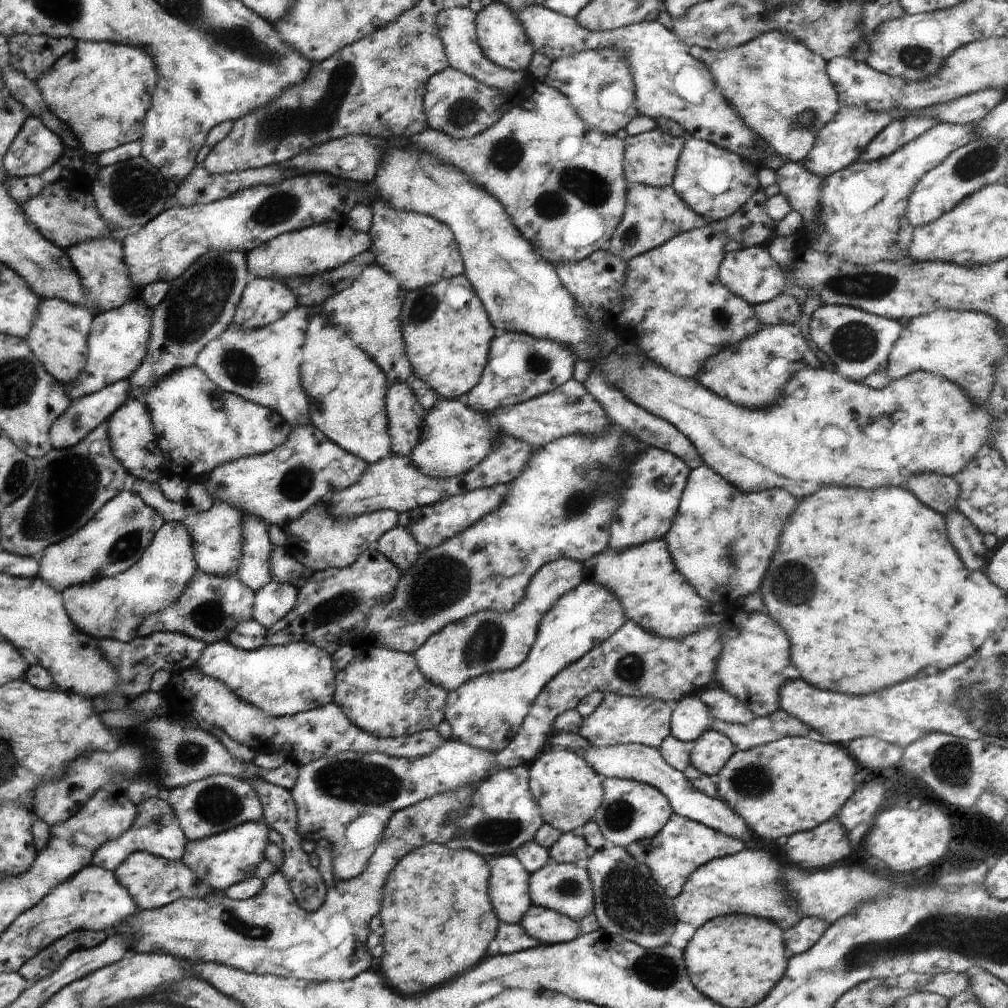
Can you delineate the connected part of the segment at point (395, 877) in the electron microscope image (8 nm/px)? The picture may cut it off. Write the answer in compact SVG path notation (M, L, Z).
M426 843L403 856L388 873L383 888L379 910L384 935L381 944L384 952L380 968L390 988L398 990L404 997L432 990L430 986L448 983L454 976L475 967L488 950L490 941L497 935L499 920L489 897L490 867L484 856L470 849L450 849L438 843Z

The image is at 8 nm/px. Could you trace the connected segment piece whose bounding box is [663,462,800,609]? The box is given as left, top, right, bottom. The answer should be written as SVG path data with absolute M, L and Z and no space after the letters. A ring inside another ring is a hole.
M703 462L689 472L671 529L663 539L667 542L678 572L688 584L693 586L702 598L717 608L724 609L733 602L741 602L746 595L760 590L770 558L778 550L778 538L788 517L797 510L799 502L795 496L778 488L743 493Z

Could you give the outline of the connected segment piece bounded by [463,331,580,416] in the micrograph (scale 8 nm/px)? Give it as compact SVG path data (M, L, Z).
M501 331L491 340L488 362L481 379L463 397L464 403L473 411L486 416L499 407L530 400L552 392L572 379L574 364L580 360L575 353L559 342L537 339L526 333Z

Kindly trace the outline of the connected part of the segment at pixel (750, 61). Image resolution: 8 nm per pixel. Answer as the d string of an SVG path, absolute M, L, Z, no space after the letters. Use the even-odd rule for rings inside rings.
M768 31L739 47L713 51L701 46L694 46L690 48L689 53L706 64L723 97L737 110L743 122L770 148L780 153L784 160L802 164L812 150L819 130L834 120L842 105L839 102L839 93L836 92L835 86L828 78L827 61L813 53L792 33ZM808 111L811 111L813 117L811 123L803 127L799 125L799 121L801 115Z

